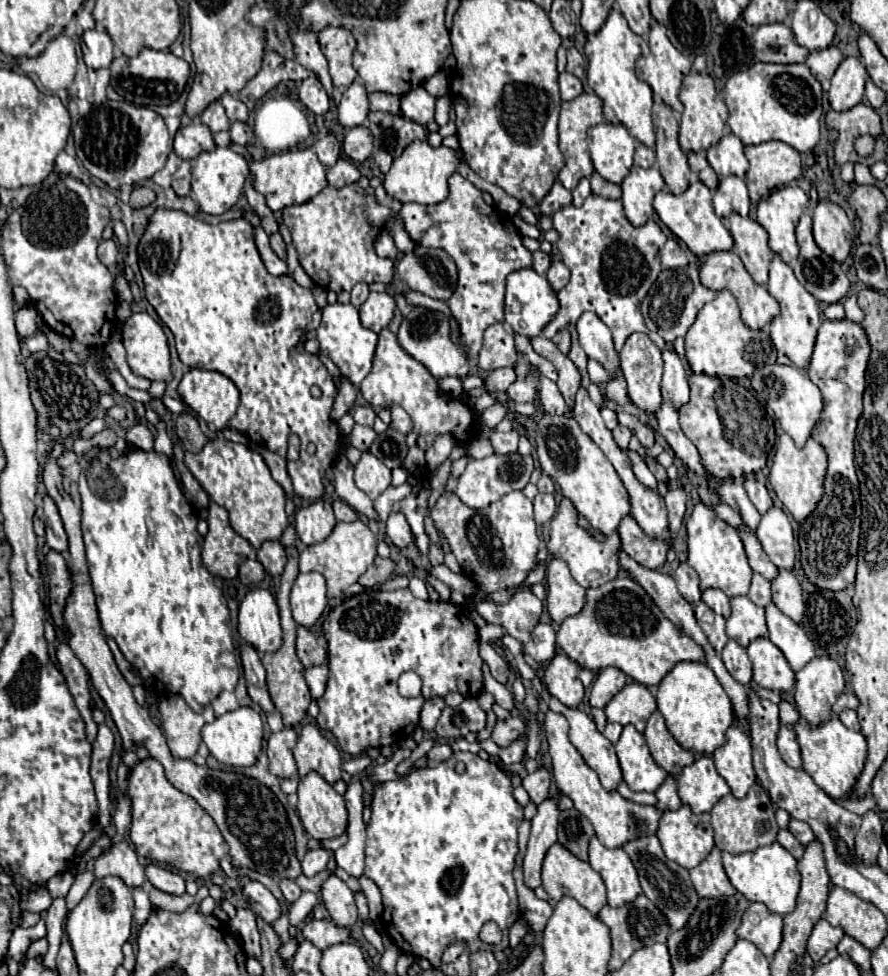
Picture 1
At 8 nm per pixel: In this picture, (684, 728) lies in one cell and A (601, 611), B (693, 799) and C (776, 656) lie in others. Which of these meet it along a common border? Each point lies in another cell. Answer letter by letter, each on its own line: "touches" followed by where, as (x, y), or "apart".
A: touches (674, 666)
B: touches (704, 754)
C: apart

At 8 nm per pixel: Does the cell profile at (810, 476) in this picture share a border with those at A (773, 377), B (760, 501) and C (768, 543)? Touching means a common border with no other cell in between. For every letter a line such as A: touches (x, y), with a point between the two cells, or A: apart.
A: touches (794, 441)
B: touches (770, 488)
C: touches (785, 510)

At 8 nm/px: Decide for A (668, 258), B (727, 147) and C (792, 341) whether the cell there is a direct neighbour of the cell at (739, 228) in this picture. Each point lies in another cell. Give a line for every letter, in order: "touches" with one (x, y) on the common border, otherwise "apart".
A: apart
B: apart
C: touches (768, 269)

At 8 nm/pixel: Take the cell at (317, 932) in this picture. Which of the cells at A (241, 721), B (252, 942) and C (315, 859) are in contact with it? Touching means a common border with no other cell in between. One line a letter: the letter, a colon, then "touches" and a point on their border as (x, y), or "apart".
A: apart
B: apart
C: apart

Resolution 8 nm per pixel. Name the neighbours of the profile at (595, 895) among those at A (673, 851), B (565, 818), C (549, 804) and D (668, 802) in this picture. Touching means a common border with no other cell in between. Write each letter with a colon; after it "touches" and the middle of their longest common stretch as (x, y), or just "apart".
A: apart
B: touches (571, 852)
C: touches (543, 860)
D: apart

